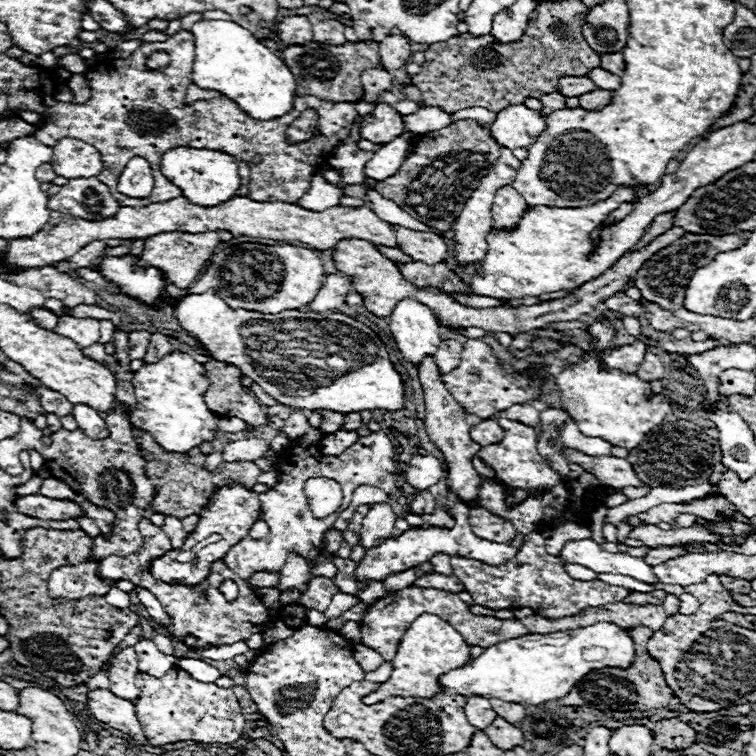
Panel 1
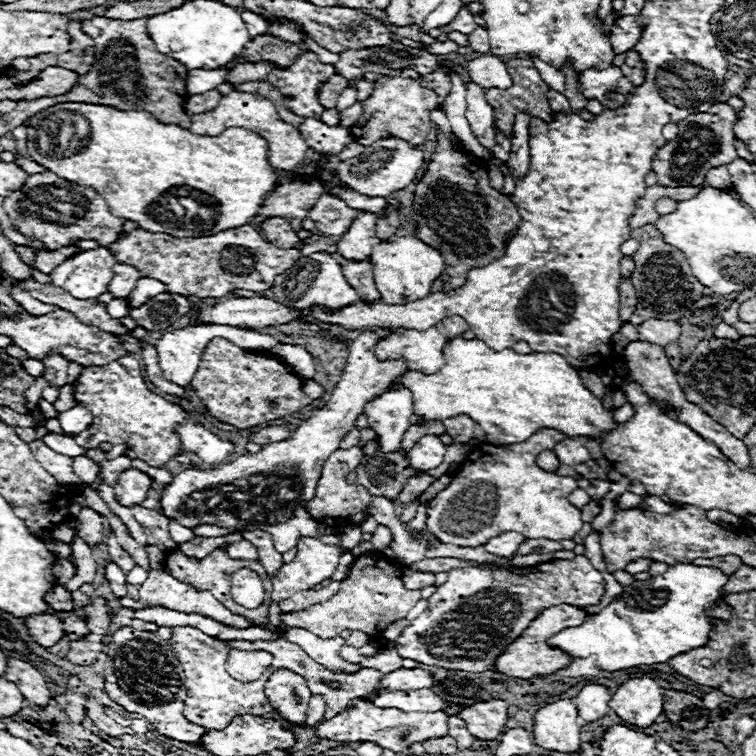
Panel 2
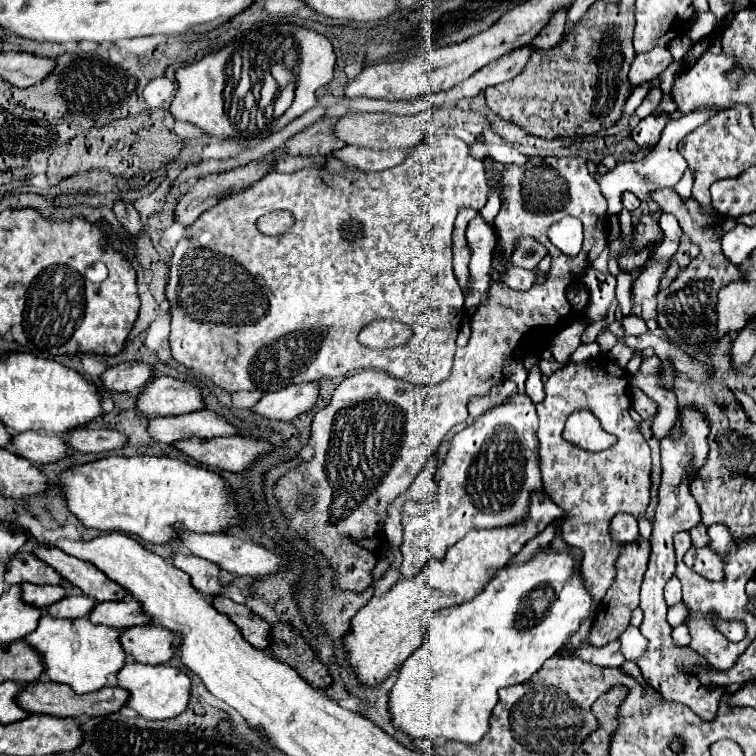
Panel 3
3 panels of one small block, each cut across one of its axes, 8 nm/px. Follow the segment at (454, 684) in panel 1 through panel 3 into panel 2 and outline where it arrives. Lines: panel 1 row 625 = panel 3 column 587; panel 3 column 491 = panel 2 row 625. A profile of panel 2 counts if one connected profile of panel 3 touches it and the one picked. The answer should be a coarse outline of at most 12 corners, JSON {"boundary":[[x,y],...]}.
{"boundary":[[674,564],[548,642],[608,672],[706,646],[728,576]]}

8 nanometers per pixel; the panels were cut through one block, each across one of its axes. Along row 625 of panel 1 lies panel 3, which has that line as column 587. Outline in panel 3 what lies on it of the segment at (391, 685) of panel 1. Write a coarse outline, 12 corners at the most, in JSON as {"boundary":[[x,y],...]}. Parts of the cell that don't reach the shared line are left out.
{"boundary":[[586,410],[566,422],[566,440],[600,452],[616,442]]}

